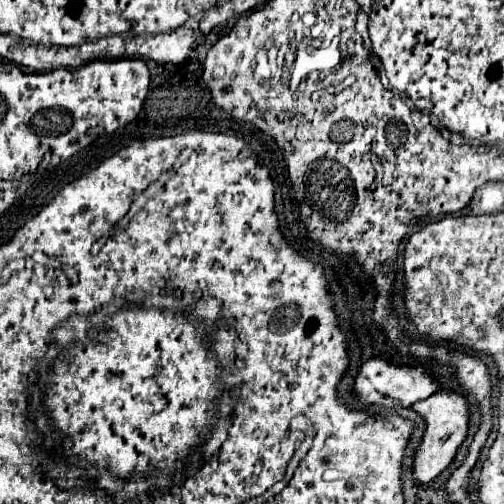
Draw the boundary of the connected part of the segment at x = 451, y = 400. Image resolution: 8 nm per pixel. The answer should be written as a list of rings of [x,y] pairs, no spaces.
[[[442,389],[428,399],[422,399],[412,405],[412,409],[424,417],[426,421],[426,435],[424,441],[420,443],[416,461],[414,461],[414,475],[420,483],[428,483],[436,479],[456,457],[462,441],[468,435],[468,425],[470,425],[470,403],[460,391],[452,389]]]

